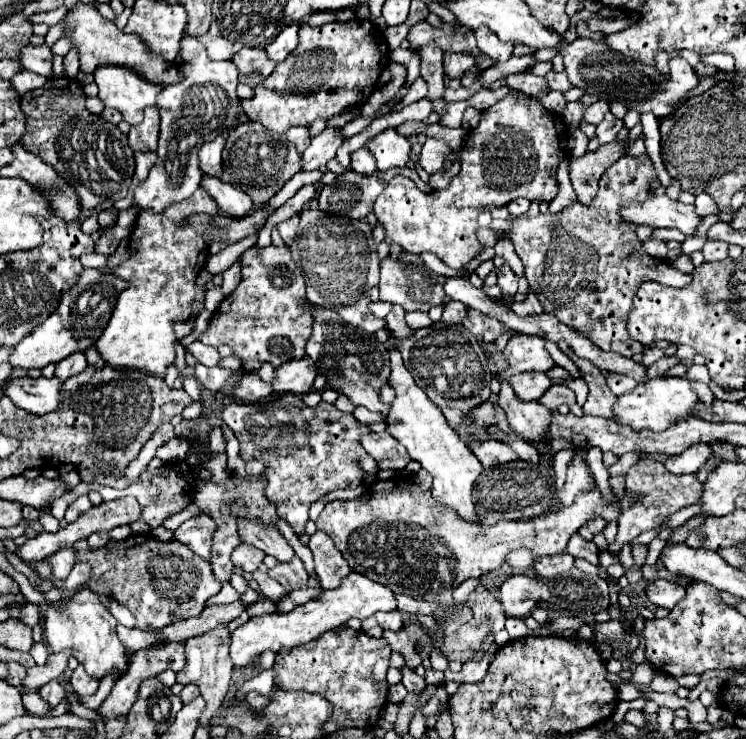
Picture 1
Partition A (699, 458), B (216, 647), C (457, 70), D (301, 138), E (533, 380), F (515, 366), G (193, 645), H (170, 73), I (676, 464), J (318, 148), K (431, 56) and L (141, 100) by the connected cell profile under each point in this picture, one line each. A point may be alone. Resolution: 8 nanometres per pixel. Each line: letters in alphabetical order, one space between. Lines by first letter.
A I
B G
C
D
E
F
H
J
K
L

